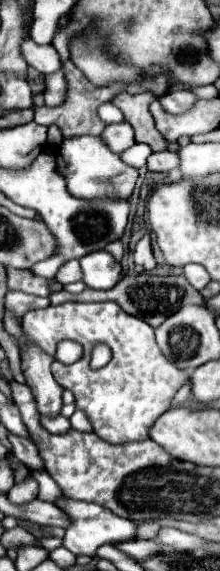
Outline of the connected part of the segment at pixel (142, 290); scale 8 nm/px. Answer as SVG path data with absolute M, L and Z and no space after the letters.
M146 272L144 274L128 274L110 290L86 288L80 294L70 294L66 290L50 294L50 302L52 304L64 304L64 302L104 302L104 300L112 300L112 302L120 304L124 312L142 318L144 322L148 322L154 328L158 328L160 322L164 322L168 316L172 316L174 312L178 312L186 304L204 304L204 298L200 296L200 292L184 276L154 276L154 274L146 274Z

